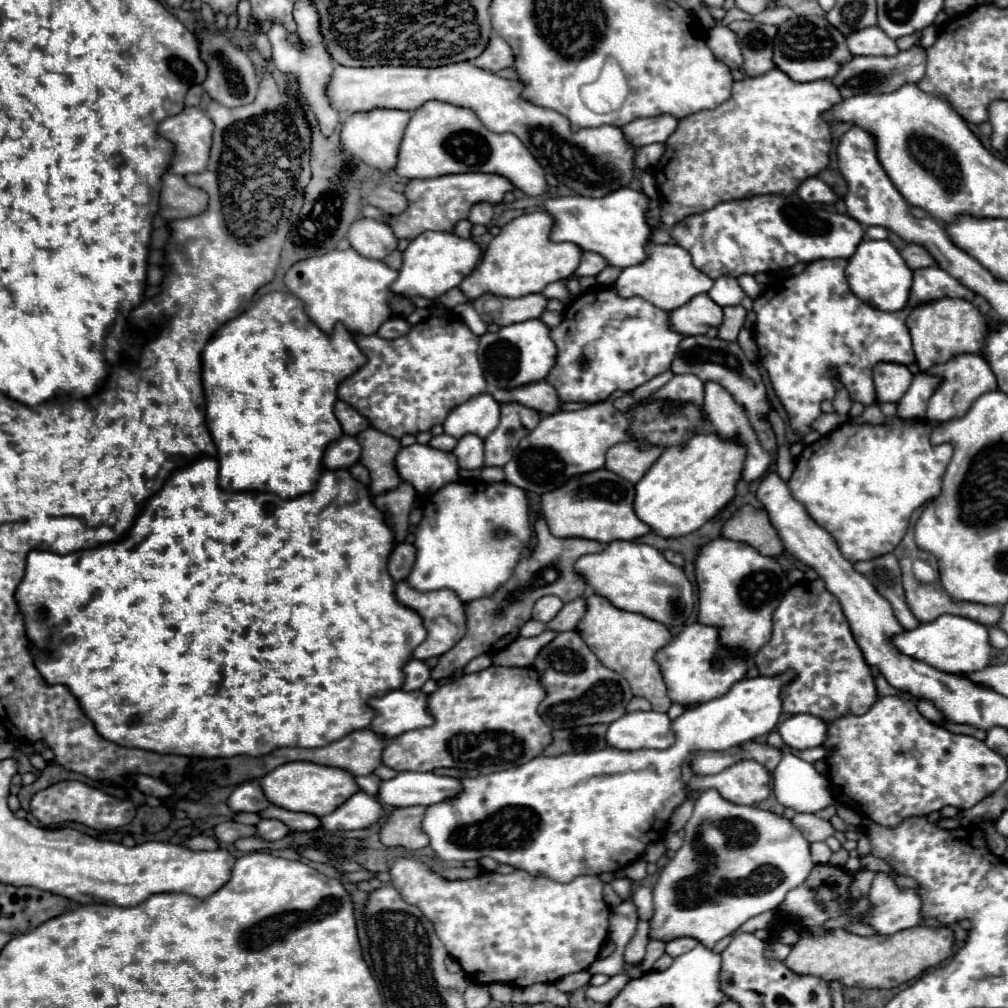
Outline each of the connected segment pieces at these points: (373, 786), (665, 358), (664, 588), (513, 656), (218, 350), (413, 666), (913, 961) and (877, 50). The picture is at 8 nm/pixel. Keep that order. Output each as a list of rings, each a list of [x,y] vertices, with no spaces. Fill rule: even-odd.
[[[365,775],[365,777],[355,777],[355,783],[357,783],[357,787],[359,787],[361,791],[365,791],[365,793],[373,795],[373,793],[377,793],[377,785],[379,785],[379,777],[375,777],[375,775]]]
[[[597,289],[583,293],[581,297],[571,301],[571,307],[565,307],[563,317],[565,319],[561,321],[561,325],[551,329],[551,339],[557,345],[557,361],[547,375],[547,383],[555,387],[563,403],[599,403],[615,391],[633,391],[635,387],[647,383],[649,379],[665,373],[671,367],[677,345],[683,339],[683,335],[669,327],[667,311],[657,309],[639,297],[623,299],[615,289]]]
[[[623,539],[611,541],[603,551],[579,557],[575,571],[597,595],[609,599],[611,605],[623,611],[641,613],[667,627],[681,627],[693,613],[693,587],[683,569],[669,563],[661,551],[651,545]]]
[[[543,631],[541,635],[531,639],[517,637],[503,651],[493,655],[491,661],[493,665],[501,665],[501,667],[531,667],[539,649],[545,647],[555,635],[557,635],[555,631]]]
[[[267,293],[263,297],[259,297],[243,315],[227,321],[223,327],[219,327],[219,331],[207,341],[203,355],[201,355],[201,367],[203,367],[203,391],[205,391],[205,401],[207,401],[207,425],[211,431],[211,437],[217,445],[217,461],[219,461],[219,487],[223,487],[225,491],[267,491],[267,493],[275,493],[281,499],[293,499],[299,497],[307,491],[315,489],[315,483],[319,479],[319,467],[321,467],[321,457],[325,447],[339,439],[343,435],[339,421],[333,415],[333,405],[337,401],[337,385],[347,379],[349,375],[353,375],[361,365],[365,363],[363,353],[359,351],[359,347],[355,345],[351,333],[343,327],[335,327],[333,333],[323,333],[305,313],[303,305],[299,299],[291,297],[289,293]]]
[[[409,659],[403,667],[403,673],[405,673],[405,683],[401,689],[403,691],[417,691],[429,679],[431,669],[419,659]]]
[[[917,925],[903,929],[895,935],[883,937],[883,935],[871,935],[871,937],[861,937],[855,933],[849,933],[845,929],[831,929],[827,935],[803,935],[797,945],[793,945],[789,957],[785,959],[785,965],[803,975],[817,975],[827,981],[839,979],[847,987],[861,987],[861,989],[891,989],[899,987],[901,983],[907,983],[915,977],[919,977],[921,971],[939,965],[951,955],[955,935],[949,927],[927,927],[927,925]]]
[[[867,27],[863,31],[851,33],[847,37],[847,47],[851,55],[897,55],[899,49],[891,37],[887,37],[879,27]]]

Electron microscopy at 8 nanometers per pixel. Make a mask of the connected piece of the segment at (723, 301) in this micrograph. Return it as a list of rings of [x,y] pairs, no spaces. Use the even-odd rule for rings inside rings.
[[[719,277],[713,287],[707,291],[711,301],[715,301],[719,307],[727,305],[743,305],[747,311],[751,311],[753,301],[741,291],[735,277]]]

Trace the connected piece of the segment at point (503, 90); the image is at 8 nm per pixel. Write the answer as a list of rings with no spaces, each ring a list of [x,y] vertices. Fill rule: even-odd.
[[[451,63],[451,65],[443,65],[443,67],[367,67],[367,69],[355,69],[355,67],[343,67],[337,65],[333,79],[329,83],[329,99],[331,105],[337,111],[345,111],[345,113],[357,113],[357,111],[369,111],[375,107],[385,107],[385,109],[403,109],[403,111],[415,111],[417,107],[421,107],[425,101],[443,101],[443,103],[451,103],[457,107],[467,107],[471,111],[475,111],[475,115],[479,117],[479,121],[493,133],[513,133],[517,135],[525,147],[535,155],[535,159],[539,161],[539,165],[545,169],[545,173],[551,173],[559,179],[561,185],[573,189],[577,195],[585,195],[585,197],[603,197],[615,189],[627,187],[633,181],[633,157],[637,153],[637,149],[625,141],[623,133],[619,127],[613,125],[601,125],[601,127],[587,127],[587,129],[579,129],[577,133],[571,131],[569,121],[559,115],[557,111],[545,109],[545,107],[537,107],[525,99],[521,99],[521,91],[523,85],[515,79],[501,79],[491,71],[483,71],[475,65],[467,63]]]

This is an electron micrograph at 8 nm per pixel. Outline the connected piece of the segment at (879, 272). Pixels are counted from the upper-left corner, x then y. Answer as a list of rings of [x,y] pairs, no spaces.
[[[861,241],[857,245],[857,251],[847,259],[845,275],[853,295],[881,311],[899,311],[901,307],[905,307],[913,283],[913,271],[905,265],[903,257],[889,241]]]

